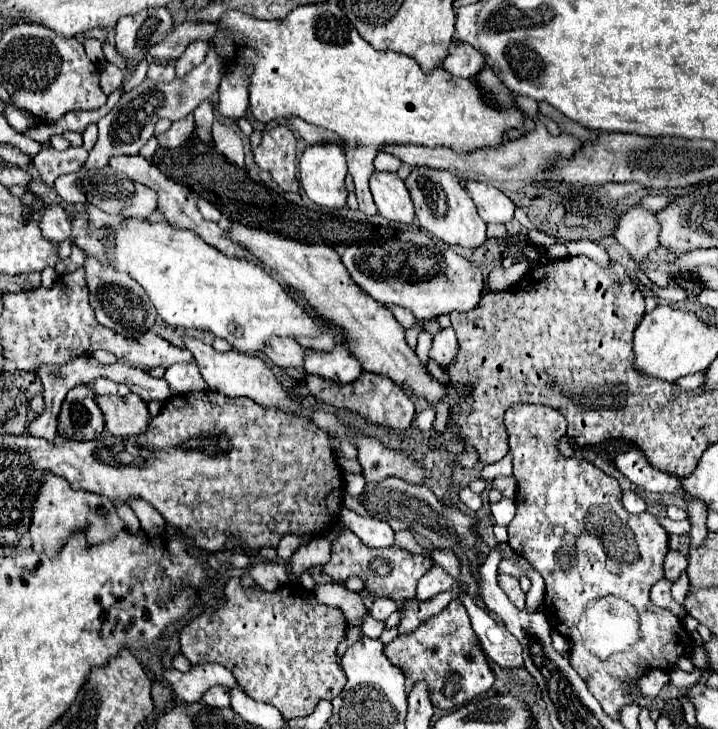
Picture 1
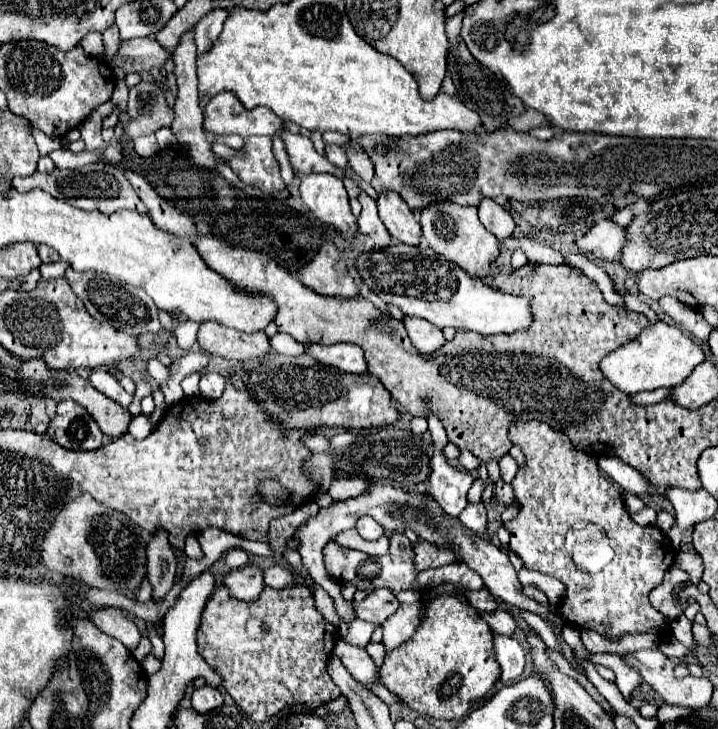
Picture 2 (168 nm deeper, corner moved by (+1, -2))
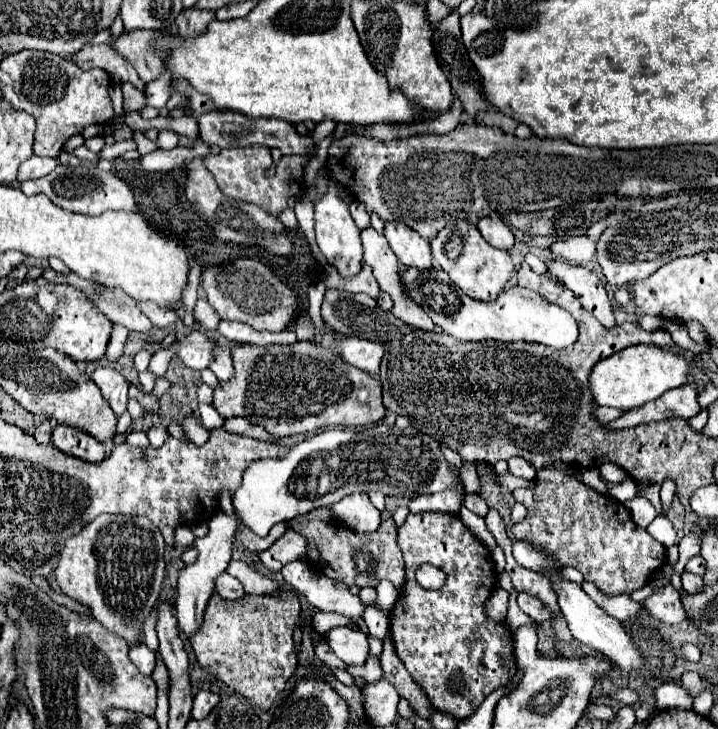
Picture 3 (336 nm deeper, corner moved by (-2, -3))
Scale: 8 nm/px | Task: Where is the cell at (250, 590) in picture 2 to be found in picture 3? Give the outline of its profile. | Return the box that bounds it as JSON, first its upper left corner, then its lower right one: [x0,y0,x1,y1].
[215,573,245,601]

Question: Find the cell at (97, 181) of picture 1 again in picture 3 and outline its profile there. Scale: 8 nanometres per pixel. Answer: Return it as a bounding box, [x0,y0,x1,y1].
[21,165,135,215]

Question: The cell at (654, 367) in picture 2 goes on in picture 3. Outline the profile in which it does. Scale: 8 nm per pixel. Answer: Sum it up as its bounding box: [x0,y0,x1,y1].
[589,345,689,411]

